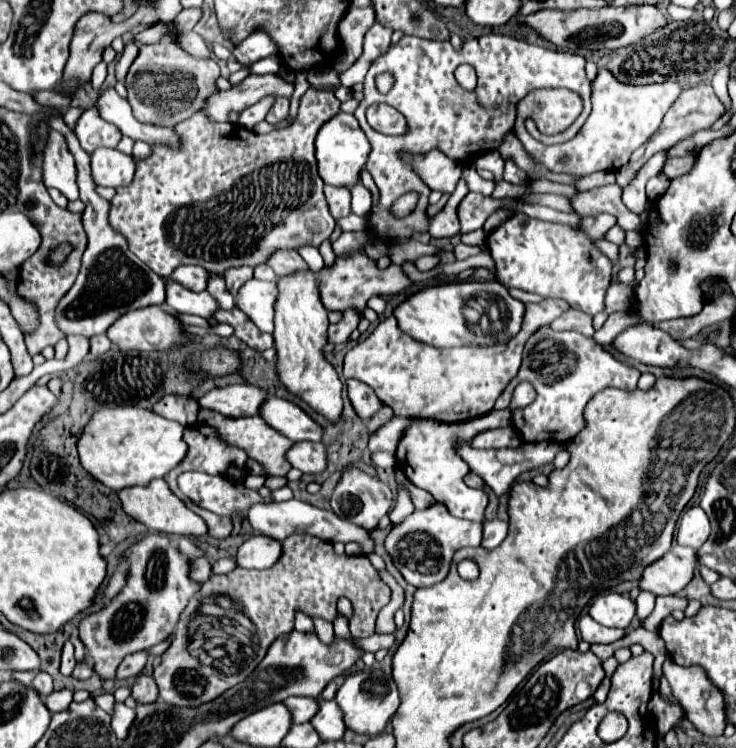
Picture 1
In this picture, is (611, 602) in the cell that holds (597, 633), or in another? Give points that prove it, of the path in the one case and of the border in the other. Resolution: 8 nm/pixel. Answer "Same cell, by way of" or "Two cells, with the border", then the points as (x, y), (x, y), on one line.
Two cells, with the border (589, 614), (590, 617), (592, 617), (592, 619), (595, 619), (598, 623), (600, 623), (600, 625), (605, 625), (606, 627), (611, 628), (625, 629)

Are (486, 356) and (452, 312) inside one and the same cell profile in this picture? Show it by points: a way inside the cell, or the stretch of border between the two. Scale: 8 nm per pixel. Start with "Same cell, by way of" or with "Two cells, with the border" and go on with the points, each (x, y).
Two cells, with the border (426, 343), (437, 348), (492, 346), (493, 344), (508, 342), (519, 334)

